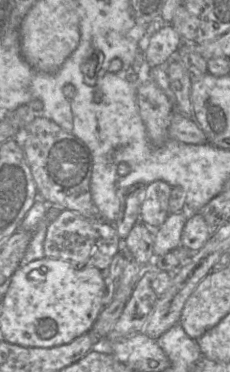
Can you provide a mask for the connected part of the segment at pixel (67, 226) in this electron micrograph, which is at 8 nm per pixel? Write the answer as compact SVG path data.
M67 209L49 223L43 244L45 257L65 260L78 267L91 266L101 271L109 267L122 245L114 224L102 219L89 219Z

